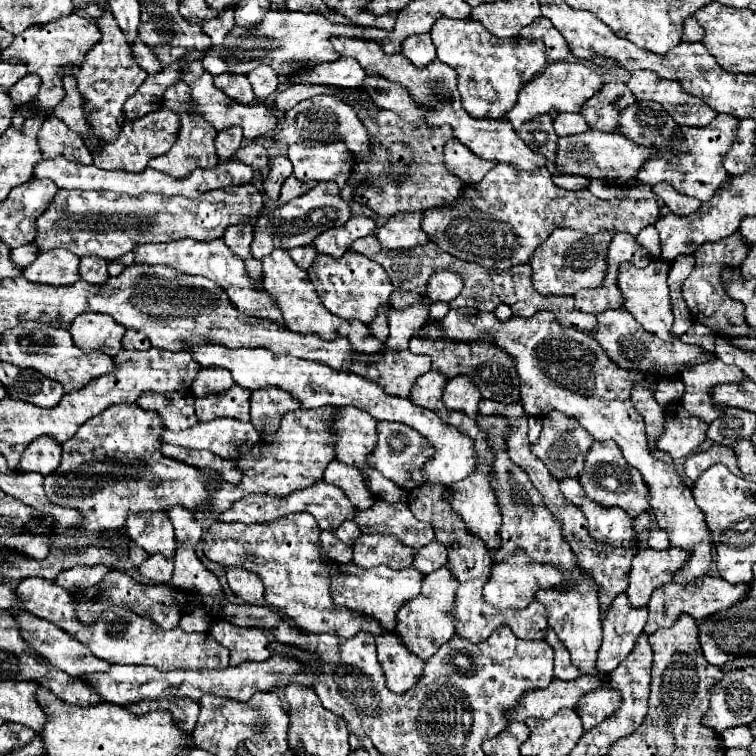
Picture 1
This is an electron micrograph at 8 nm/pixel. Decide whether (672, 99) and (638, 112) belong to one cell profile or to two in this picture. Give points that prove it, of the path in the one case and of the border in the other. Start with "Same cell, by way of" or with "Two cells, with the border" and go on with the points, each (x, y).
Two cells, with the border (636, 101), (654, 101), (656, 104), (661, 104), (664, 112), (667, 112), (668, 116), (671, 116), (679, 125), (701, 127)

